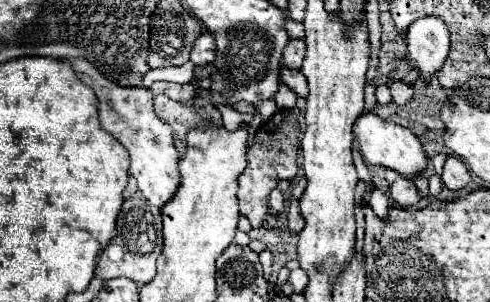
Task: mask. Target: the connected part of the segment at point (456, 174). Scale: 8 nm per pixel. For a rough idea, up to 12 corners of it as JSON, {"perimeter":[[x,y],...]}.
{"perimeter":[[448,156],[442,180],[450,190],[462,190],[470,172],[456,156]]}

